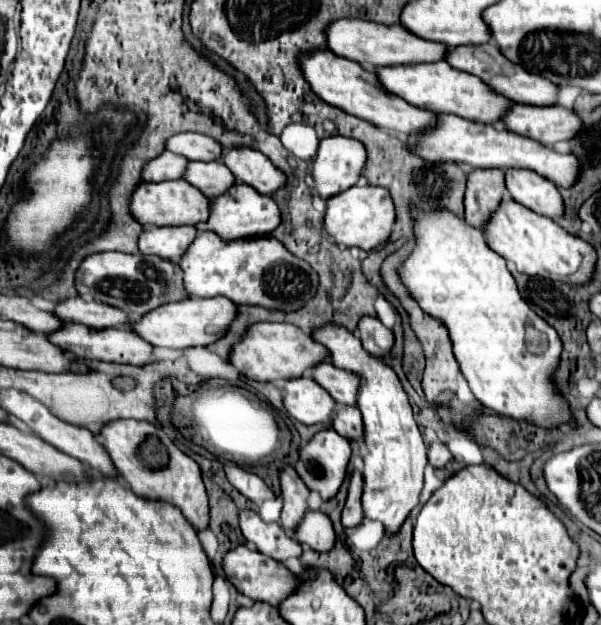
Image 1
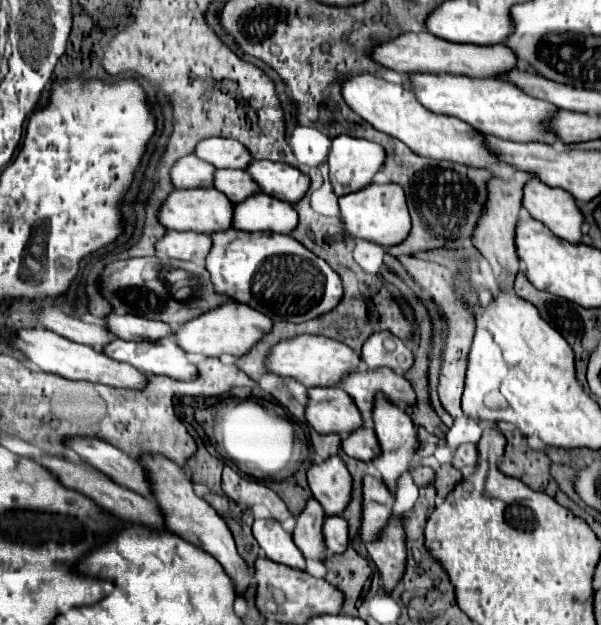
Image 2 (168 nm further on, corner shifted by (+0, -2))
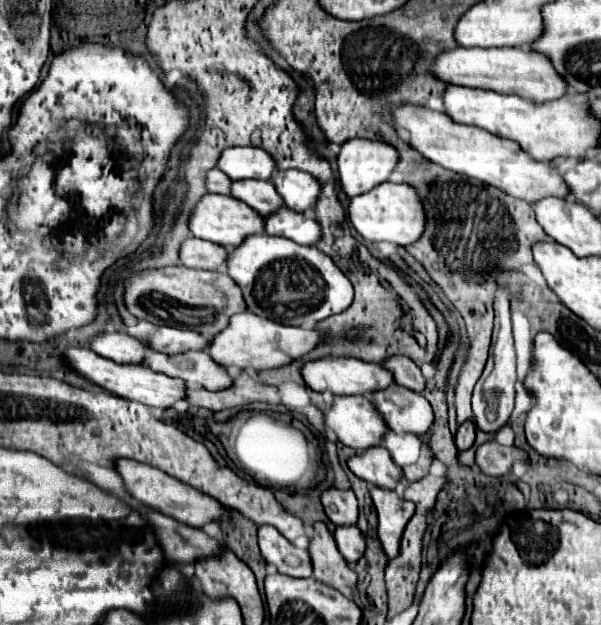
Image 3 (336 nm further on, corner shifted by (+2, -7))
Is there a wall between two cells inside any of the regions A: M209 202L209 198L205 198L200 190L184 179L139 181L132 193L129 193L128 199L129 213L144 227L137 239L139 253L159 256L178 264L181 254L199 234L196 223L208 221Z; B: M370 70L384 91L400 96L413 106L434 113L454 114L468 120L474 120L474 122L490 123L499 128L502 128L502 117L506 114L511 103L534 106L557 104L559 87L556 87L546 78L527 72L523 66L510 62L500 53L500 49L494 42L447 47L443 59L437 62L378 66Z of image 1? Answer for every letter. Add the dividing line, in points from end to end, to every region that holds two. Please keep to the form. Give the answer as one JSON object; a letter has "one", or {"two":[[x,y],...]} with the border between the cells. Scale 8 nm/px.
{"A":{"two":[[194,225],[171,224],[156,226],[148,224],[144,227]]},"B":{"two":[[443,58],[456,69],[476,75],[496,93],[503,95],[510,103]]}}

